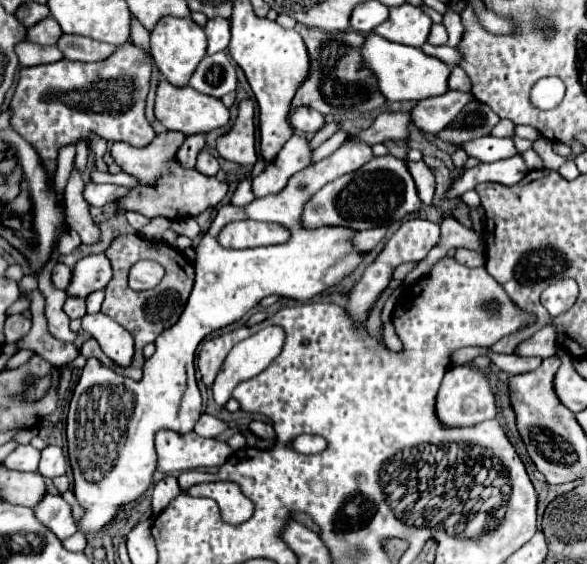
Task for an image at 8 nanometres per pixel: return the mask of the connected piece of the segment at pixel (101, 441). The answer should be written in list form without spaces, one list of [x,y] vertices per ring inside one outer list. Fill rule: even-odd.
[[[356,135],[348,137],[330,157],[312,163],[310,167],[296,173],[286,189],[278,195],[260,197],[252,201],[246,207],[234,207],[224,205],[218,209],[216,219],[212,221],[210,229],[202,235],[200,243],[194,247],[196,259],[196,283],[188,297],[188,303],[180,315],[180,319],[162,331],[156,339],[156,353],[146,361],[144,365],[144,377],[142,381],[132,381],[128,377],[118,375],[116,371],[102,367],[96,357],[90,357],[82,369],[82,377],[74,389],[70,411],[66,419],[66,437],[68,437],[68,457],[74,471],[74,493],[78,497],[78,503],[86,509],[84,517],[80,519],[80,531],[90,533],[102,529],[106,523],[110,523],[116,513],[122,509],[122,505],[136,501],[140,495],[144,495],[152,483],[152,475],[156,471],[154,465],[154,435],[160,429],[178,429],[178,433],[188,433],[194,429],[200,413],[202,413],[202,397],[196,385],[195,354],[200,341],[210,335],[212,331],[218,331],[234,321],[238,321],[246,311],[250,311],[254,305],[260,303],[262,297],[268,295],[280,295],[290,299],[310,299],[330,285],[344,279],[348,273],[352,273],[358,263],[364,259],[364,253],[358,253],[350,245],[350,237],[354,235],[352,229],[346,227],[322,227],[322,229],[302,229],[300,227],[300,215],[304,203],[328,181],[334,181],[342,177],[344,173],[352,173],[364,163],[372,159],[372,145],[360,141]],[[240,219],[254,219],[254,221],[270,221],[280,223],[290,231],[290,239],[282,245],[268,245],[268,247],[254,247],[254,249],[224,249],[218,243],[218,233],[224,225],[230,221]]]

